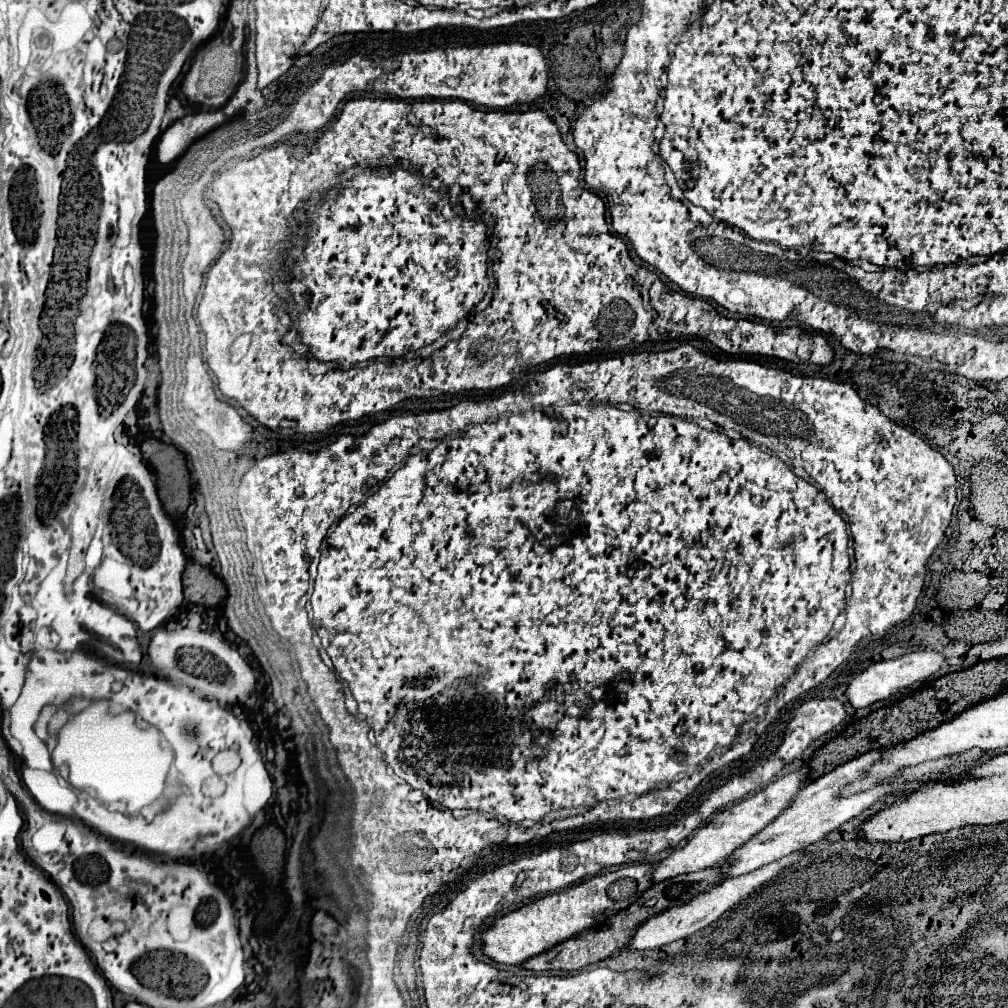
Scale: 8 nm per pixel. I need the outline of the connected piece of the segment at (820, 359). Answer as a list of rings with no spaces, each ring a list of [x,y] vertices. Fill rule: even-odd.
[[[814,333],[814,347],[812,347],[812,363],[826,365],[834,359],[834,349],[826,343],[826,339],[820,333]]]

